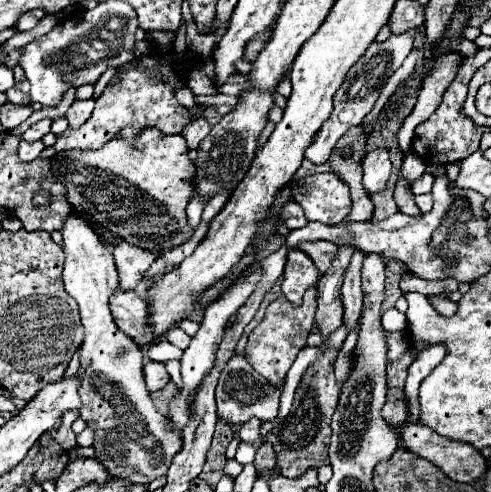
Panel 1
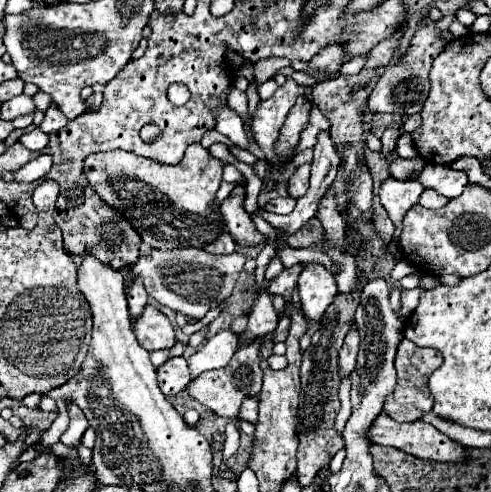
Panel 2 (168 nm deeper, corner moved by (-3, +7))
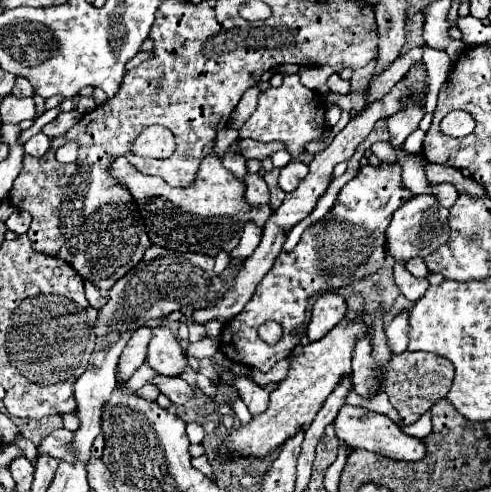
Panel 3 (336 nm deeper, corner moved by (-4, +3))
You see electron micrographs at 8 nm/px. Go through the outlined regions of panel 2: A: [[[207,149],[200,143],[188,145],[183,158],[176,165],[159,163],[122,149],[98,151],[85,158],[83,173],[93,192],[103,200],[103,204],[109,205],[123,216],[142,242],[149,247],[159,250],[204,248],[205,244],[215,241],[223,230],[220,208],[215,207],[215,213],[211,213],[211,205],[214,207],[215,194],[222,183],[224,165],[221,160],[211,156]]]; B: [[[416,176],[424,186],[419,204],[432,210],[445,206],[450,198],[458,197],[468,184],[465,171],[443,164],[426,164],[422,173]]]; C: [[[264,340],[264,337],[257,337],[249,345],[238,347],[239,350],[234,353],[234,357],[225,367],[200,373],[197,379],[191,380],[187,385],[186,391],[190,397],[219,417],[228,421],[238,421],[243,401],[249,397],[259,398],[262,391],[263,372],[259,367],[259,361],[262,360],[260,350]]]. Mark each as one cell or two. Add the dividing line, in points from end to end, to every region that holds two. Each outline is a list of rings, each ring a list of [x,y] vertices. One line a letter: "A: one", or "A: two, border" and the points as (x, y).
A: one
B: two, border (424, 188), (434, 188), (440, 194), (445, 194), (449, 198)
C: one

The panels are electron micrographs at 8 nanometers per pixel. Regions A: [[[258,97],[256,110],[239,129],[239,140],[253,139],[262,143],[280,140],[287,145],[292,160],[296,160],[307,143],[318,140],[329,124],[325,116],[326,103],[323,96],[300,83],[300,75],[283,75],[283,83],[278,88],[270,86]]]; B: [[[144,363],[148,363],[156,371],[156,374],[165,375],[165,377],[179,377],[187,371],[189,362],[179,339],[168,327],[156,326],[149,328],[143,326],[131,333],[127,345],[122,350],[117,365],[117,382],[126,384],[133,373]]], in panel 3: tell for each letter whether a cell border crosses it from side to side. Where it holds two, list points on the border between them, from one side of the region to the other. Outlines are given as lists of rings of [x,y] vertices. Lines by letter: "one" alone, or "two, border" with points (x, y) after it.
A: one
B: two, border (151, 328), (151, 337), (147, 345), (145, 362)

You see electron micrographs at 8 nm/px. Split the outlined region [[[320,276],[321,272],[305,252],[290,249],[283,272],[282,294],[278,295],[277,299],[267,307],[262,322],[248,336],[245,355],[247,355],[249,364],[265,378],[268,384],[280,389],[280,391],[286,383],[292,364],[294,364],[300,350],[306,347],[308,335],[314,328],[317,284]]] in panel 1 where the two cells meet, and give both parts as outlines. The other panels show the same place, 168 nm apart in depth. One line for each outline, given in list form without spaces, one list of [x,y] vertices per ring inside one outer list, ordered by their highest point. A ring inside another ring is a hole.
[[[290,249],[283,272],[282,295],[292,305],[301,305],[305,292],[317,287],[320,276],[321,272],[305,252]]]
[[[317,287],[309,288],[303,296],[301,305],[292,305],[284,295],[278,295],[265,310],[266,314],[262,322],[252,330],[248,336],[248,344],[245,347],[245,355],[251,366],[259,375],[265,378],[268,384],[274,388],[283,389],[286,378],[298,353],[306,347],[306,340],[315,325],[317,309]]]

